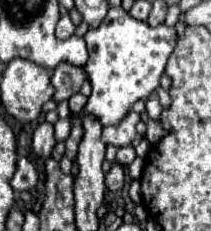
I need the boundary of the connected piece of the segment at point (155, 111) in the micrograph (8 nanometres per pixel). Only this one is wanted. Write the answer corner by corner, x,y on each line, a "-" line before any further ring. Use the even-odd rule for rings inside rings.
150,97
148,101
146,101
146,113
148,113
148,117
150,119
154,119
154,121
160,121
160,115
162,115
162,107
160,107
160,101
158,101
158,97

